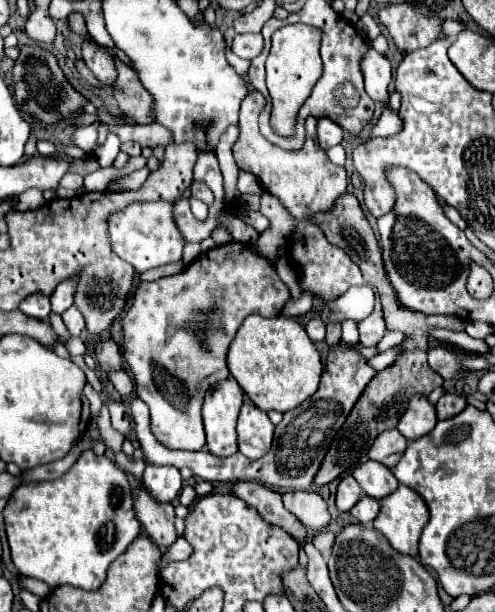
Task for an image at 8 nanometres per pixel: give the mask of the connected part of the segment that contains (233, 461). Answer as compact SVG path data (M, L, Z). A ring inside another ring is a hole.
M344 343L328 349L324 369L326 369L326 373L322 375L322 383L320 383L320 389L316 391L316 395L310 397L308 401L304 401L304 405L298 405L296 409L284 413L284 419L276 425L272 449L268 451L266 457L262 457L258 461L250 461L242 453L234 453L230 457L216 457L216 455L208 453L206 449L196 451L196 453L170 451L168 447L160 445L150 431L148 405L144 405L144 401L140 401L138 397L132 397L130 413L132 413L134 431L136 431L140 449L144 451L144 457L148 463L174 465L178 469L190 467L194 471L194 475L204 481L256 481L262 485L282 487L282 489L310 489L316 469L320 467L320 461L324 459L334 435L344 425L348 413L352 411L358 397L364 393L366 385L378 373L374 367L368 365L368 359L356 351L356 347L344 345ZM336 369L348 369L348 375L336 373Z

